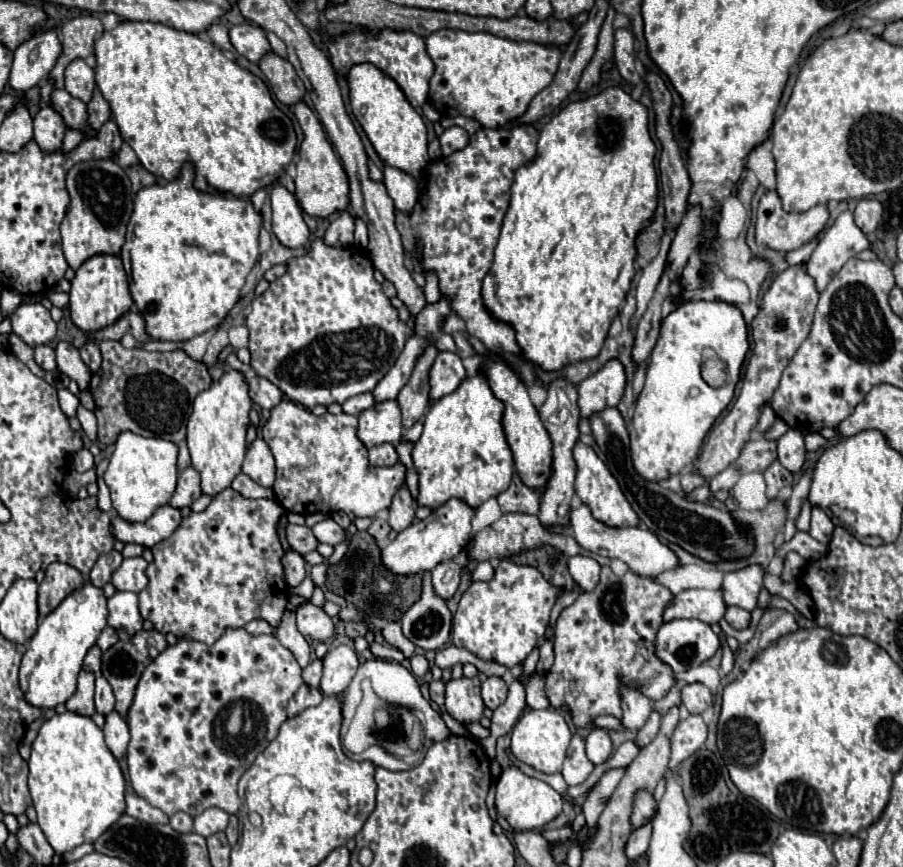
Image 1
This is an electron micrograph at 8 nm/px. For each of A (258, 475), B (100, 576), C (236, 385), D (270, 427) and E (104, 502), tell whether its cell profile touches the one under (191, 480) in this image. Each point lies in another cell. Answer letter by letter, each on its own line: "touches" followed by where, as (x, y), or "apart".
A: apart
B: apart
C: touches (199, 475)
D: apart
E: apart

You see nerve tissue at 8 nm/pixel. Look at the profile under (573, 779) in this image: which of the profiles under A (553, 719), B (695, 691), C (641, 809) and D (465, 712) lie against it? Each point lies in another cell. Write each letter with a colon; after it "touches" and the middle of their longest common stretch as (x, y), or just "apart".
A: touches (566, 753)
B: apart
C: apart
D: apart

